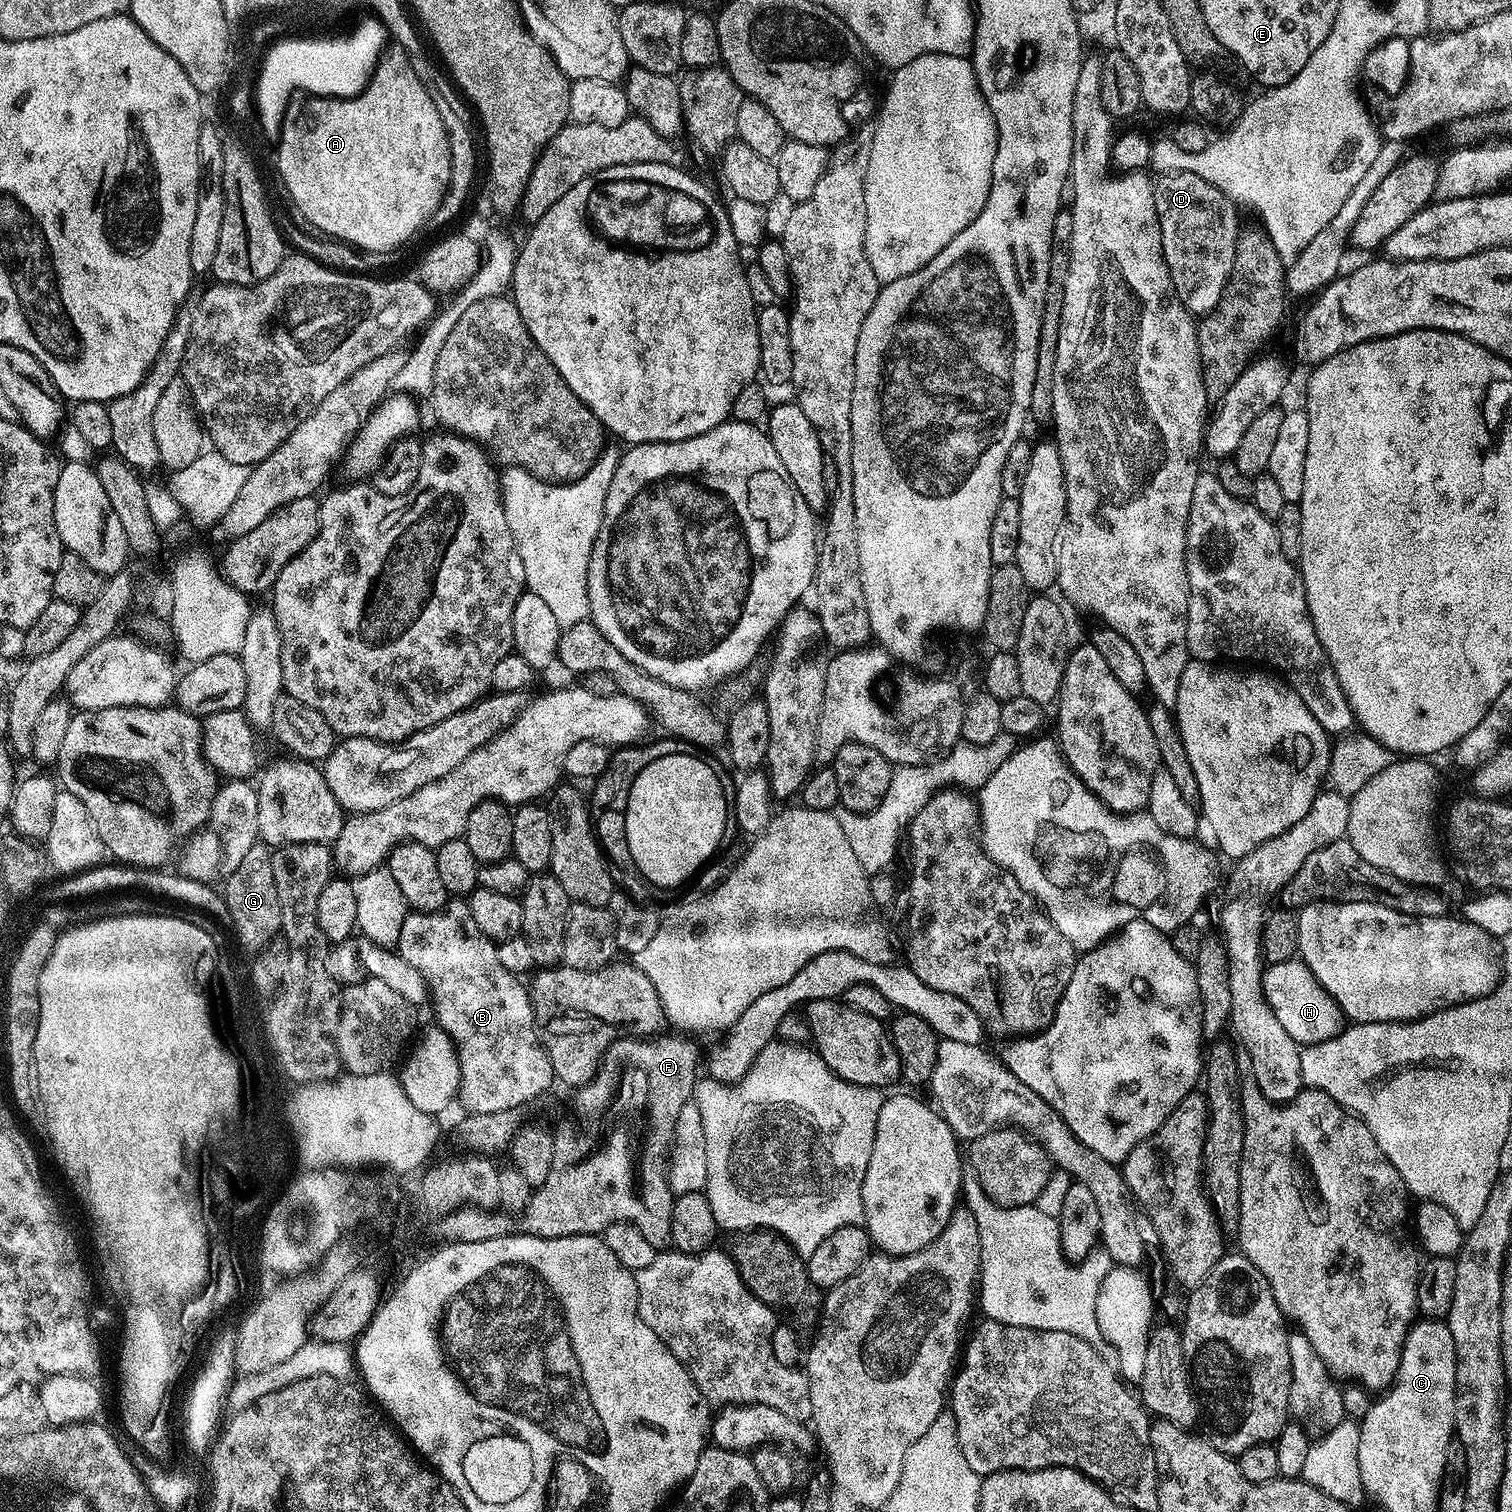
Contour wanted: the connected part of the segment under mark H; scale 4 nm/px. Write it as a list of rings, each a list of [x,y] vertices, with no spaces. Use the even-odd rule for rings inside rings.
[[[1299,958],[1269,965],[1265,969],[1263,988],[1278,1022],[1281,1022],[1290,1038],[1301,1047],[1312,1047],[1328,1041],[1346,1026],[1346,1017],[1335,997],[1321,985]]]

